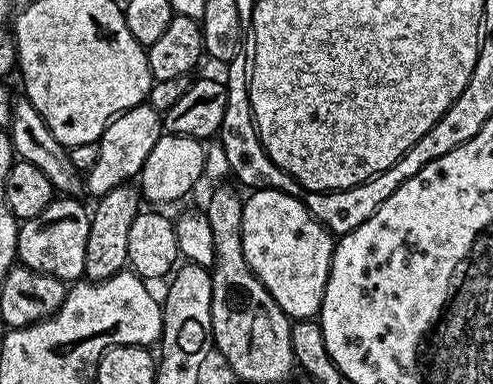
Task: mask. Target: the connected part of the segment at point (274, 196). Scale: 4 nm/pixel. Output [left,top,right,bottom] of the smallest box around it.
[243,188,335,320]

